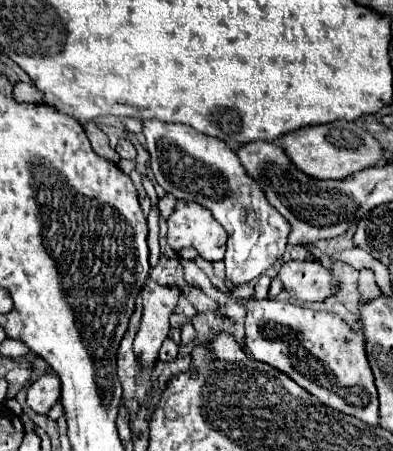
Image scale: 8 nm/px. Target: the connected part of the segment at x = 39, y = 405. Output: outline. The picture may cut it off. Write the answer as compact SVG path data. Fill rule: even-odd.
M47 373L39 377L27 391L27 405L41 415L47 415L49 409L59 401L61 385L57 381L57 375Z

